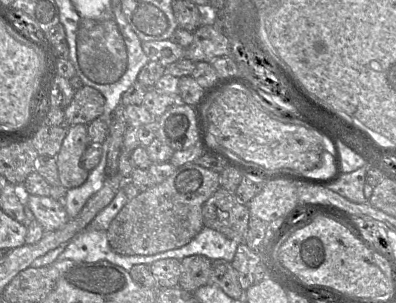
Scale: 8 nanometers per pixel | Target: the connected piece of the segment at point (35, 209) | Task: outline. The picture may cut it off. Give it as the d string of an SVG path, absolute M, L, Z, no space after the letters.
M24 195L24 198L44 233L63 227L69 220L63 201L50 196Z

